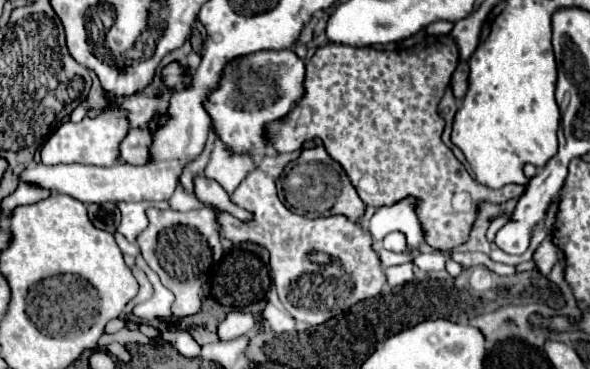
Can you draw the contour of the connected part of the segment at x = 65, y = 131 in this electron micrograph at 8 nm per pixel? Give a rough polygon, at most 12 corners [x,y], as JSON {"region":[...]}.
{"region":[[113,107],[63,123],[41,147],[43,165],[119,163],[127,121]]}

